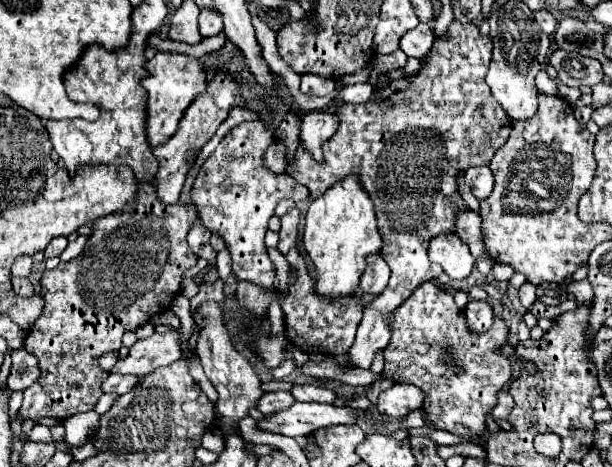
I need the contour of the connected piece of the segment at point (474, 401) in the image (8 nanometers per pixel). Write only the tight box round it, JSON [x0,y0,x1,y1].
[383,281,513,449]

